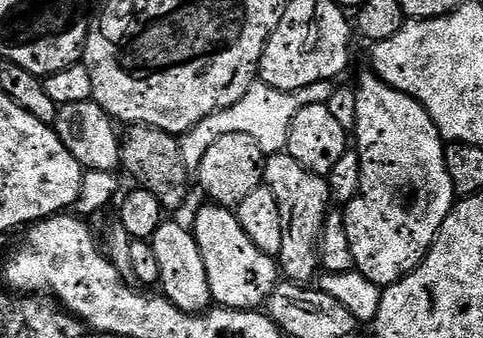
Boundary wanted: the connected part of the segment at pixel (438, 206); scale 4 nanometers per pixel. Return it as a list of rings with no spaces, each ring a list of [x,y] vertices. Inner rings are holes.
[[[366,72],[360,75],[359,85],[355,89],[357,117],[353,141],[354,144],[355,141],[359,144],[359,191],[346,202],[347,214],[341,218],[341,224],[347,232],[354,268],[373,284],[386,287],[396,285],[401,278],[419,266],[419,262],[434,243],[441,223],[451,210],[456,196],[445,167],[445,142],[439,136],[425,107],[421,107],[421,103],[417,103],[409,95],[389,87],[374,72]]]

